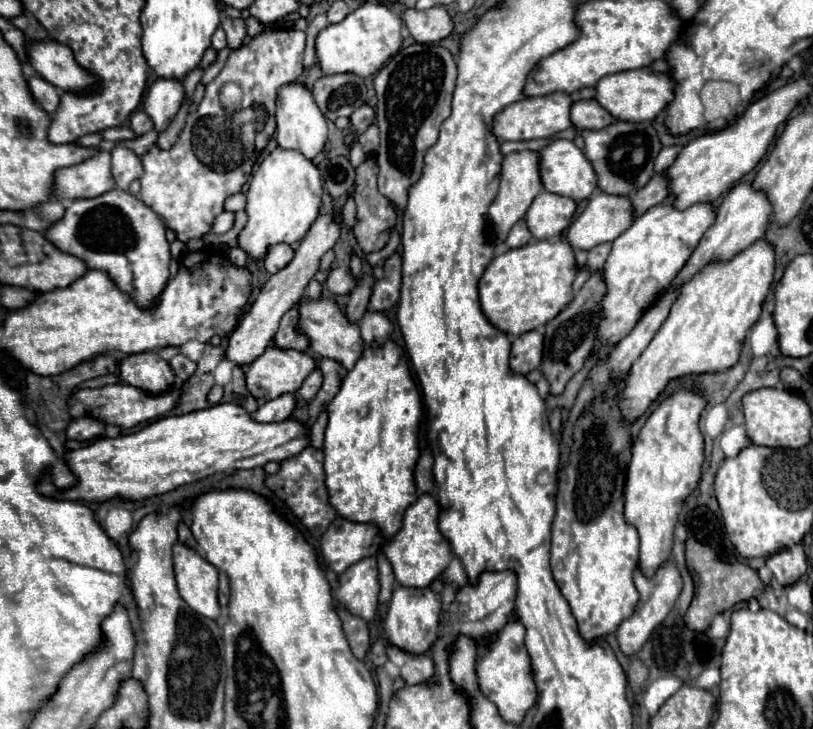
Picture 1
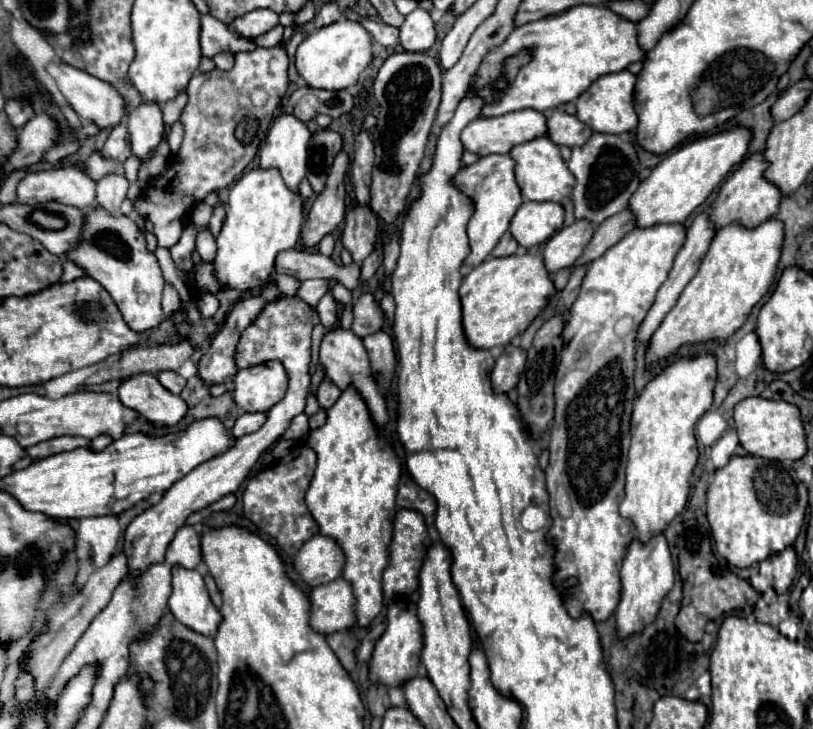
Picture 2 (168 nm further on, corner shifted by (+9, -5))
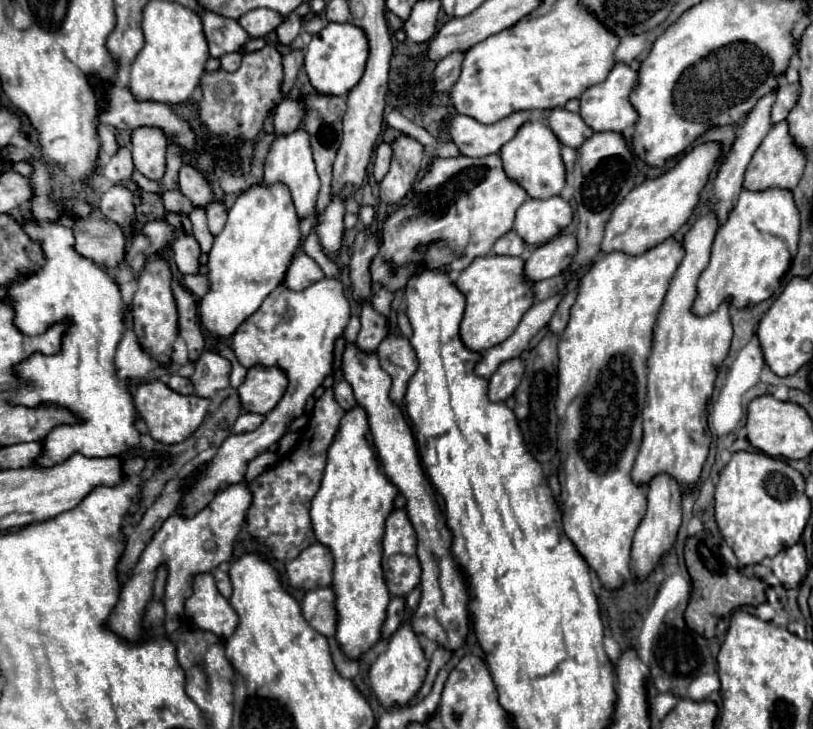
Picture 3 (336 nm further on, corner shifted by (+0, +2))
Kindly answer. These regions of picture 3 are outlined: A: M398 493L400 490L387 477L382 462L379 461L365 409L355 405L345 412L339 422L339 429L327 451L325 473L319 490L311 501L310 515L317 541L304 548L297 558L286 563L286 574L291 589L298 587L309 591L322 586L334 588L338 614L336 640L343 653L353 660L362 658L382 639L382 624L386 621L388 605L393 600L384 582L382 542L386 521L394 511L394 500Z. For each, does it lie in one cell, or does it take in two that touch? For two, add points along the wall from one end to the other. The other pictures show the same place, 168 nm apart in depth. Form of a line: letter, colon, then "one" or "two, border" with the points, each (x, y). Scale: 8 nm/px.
A: two, border (317, 541), (320, 541), (332, 555), (332, 585)

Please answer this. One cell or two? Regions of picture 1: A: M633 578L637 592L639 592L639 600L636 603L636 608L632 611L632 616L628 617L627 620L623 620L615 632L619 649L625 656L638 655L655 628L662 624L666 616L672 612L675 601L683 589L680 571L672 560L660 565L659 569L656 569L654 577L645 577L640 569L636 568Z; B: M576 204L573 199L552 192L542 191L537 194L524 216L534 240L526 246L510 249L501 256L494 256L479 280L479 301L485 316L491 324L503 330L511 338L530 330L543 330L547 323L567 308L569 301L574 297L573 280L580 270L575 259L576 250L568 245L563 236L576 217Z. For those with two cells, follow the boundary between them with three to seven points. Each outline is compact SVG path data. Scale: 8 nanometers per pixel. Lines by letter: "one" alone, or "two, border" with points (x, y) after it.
A: one
B: two, border (563, 237), (548, 238), (534, 240)

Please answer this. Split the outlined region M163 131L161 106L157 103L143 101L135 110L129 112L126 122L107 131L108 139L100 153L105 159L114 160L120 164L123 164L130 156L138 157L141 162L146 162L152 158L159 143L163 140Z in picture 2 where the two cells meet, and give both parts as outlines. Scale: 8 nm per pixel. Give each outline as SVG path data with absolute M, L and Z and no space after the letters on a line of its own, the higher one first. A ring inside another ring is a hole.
M143 101L135 110L129 112L125 126L129 135L131 156L138 157L141 162L151 159L163 140L164 125L161 106L157 103Z
M125 122L107 132L108 139L106 139L106 143L104 143L100 153L105 159L123 164L131 156L129 135Z

